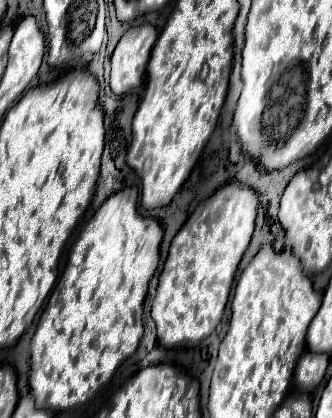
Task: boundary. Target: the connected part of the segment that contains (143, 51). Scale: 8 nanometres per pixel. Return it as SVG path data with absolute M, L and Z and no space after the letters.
M152 24L134 26L120 38L110 60L110 88L114 94L126 94L142 84L156 38L158 32Z

